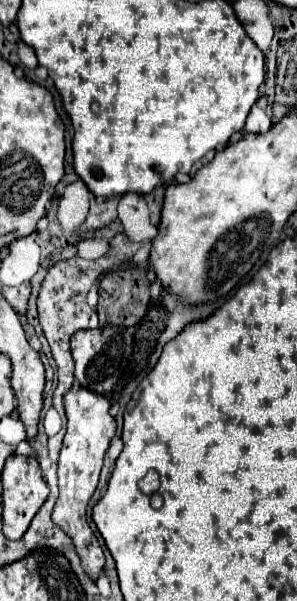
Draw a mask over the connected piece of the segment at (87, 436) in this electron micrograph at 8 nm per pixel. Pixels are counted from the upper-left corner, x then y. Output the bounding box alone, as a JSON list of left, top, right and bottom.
[52,386,116,578]

